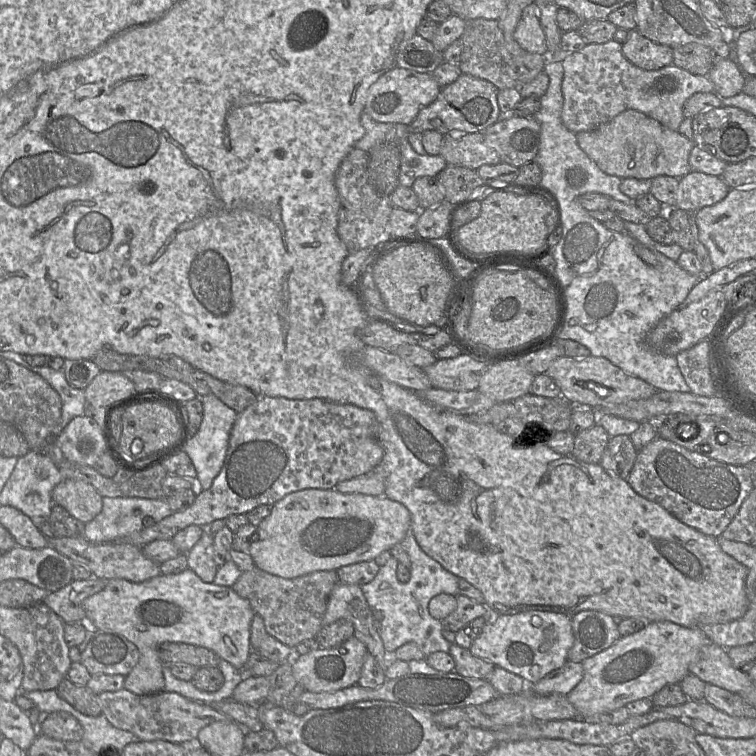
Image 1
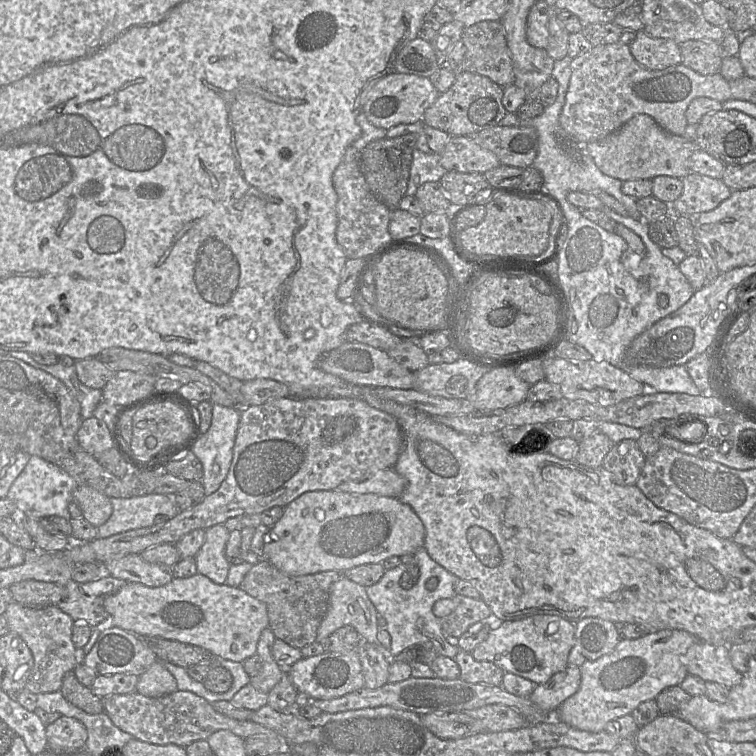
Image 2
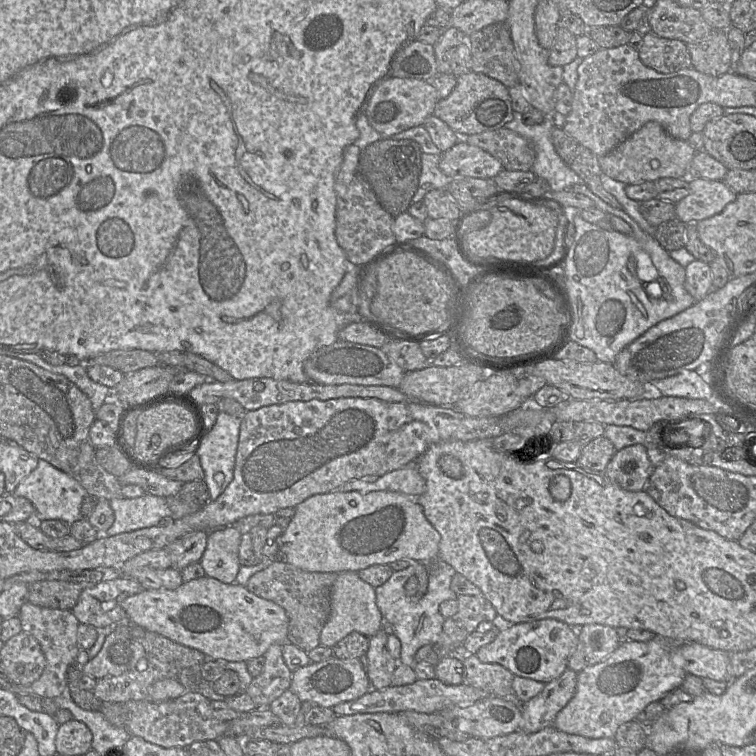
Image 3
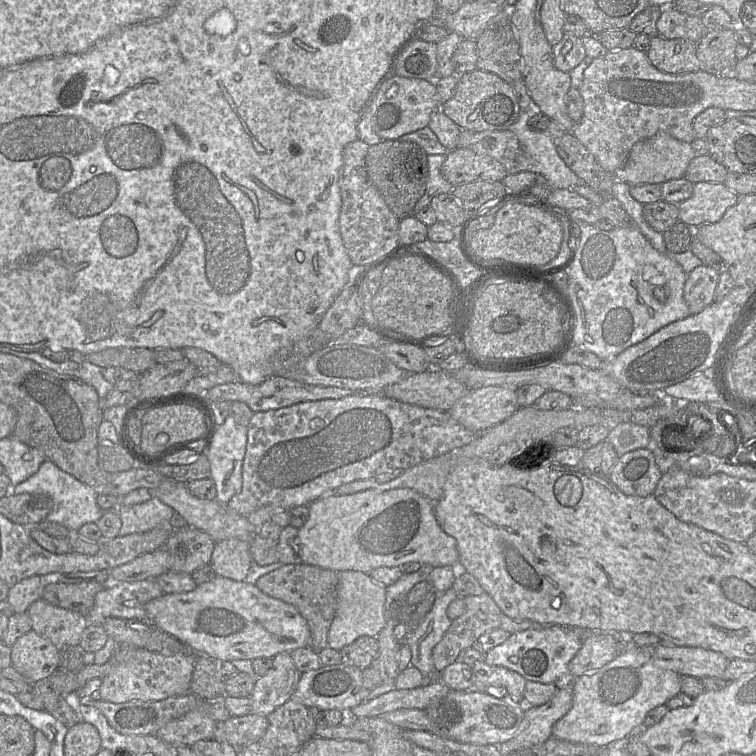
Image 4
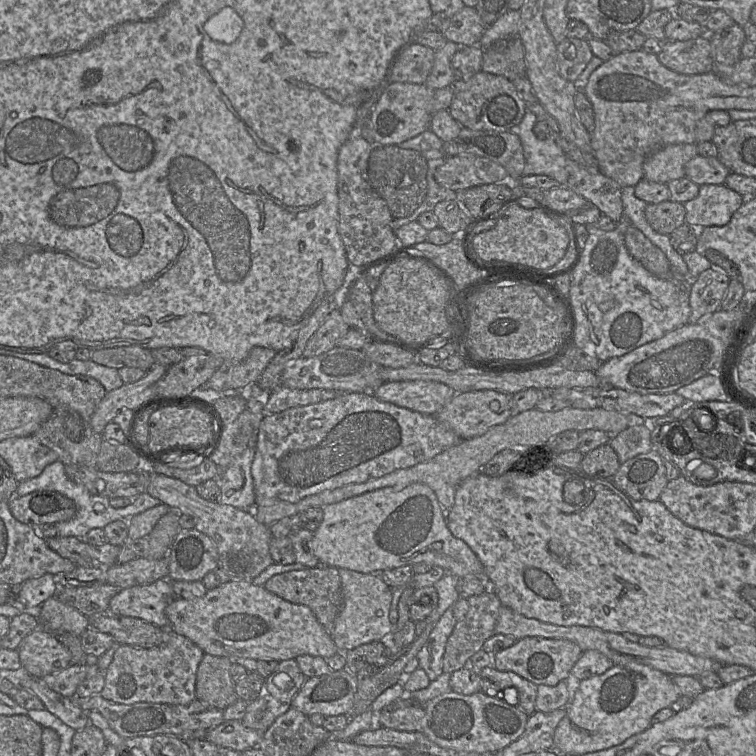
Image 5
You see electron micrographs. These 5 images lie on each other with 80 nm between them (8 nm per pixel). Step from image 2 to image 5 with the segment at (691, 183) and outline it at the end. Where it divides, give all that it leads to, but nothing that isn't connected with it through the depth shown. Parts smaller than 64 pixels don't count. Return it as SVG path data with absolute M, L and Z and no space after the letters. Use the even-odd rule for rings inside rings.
M703 184L698 195L683 203L689 225L724 226L744 202L744 197L724 184Z

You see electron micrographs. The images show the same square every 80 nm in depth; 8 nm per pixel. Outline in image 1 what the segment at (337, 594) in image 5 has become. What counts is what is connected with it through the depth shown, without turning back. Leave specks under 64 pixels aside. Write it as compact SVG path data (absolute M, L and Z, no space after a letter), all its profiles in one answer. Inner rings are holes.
M254 567L242 572L232 589L248 600L255 614L263 618L265 629L270 636L293 649L305 640L315 639L322 628L330 593L338 582L336 570L282 578Z

